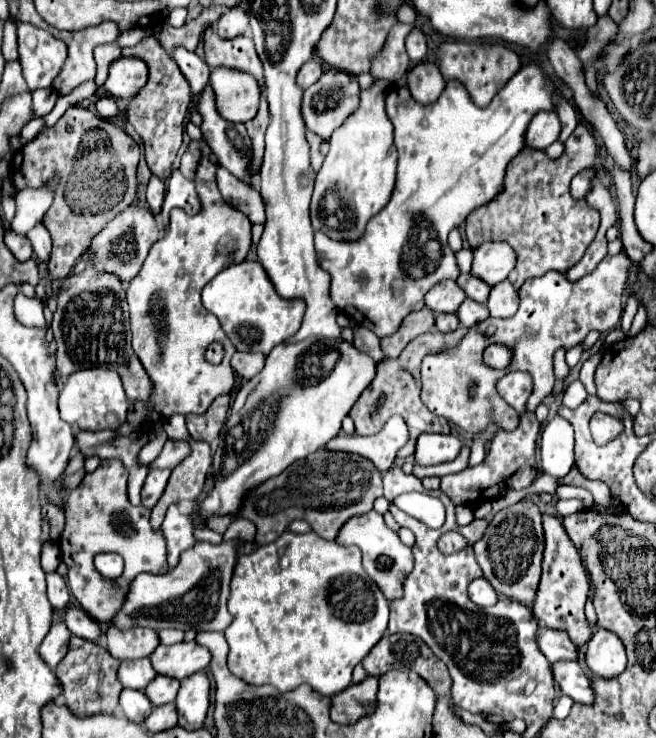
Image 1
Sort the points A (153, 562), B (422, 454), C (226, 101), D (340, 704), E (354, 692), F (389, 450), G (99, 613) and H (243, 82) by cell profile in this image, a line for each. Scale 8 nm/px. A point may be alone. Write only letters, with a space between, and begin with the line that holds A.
A G
B
C H
D E
F

